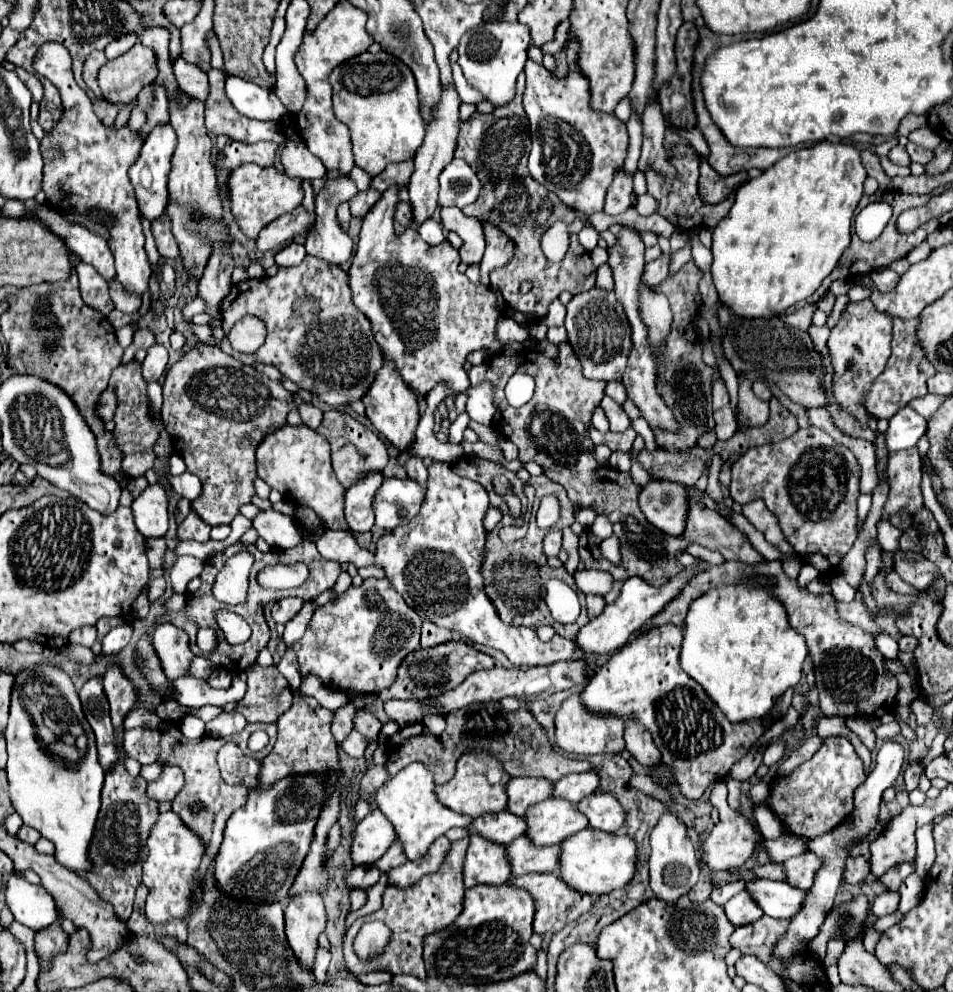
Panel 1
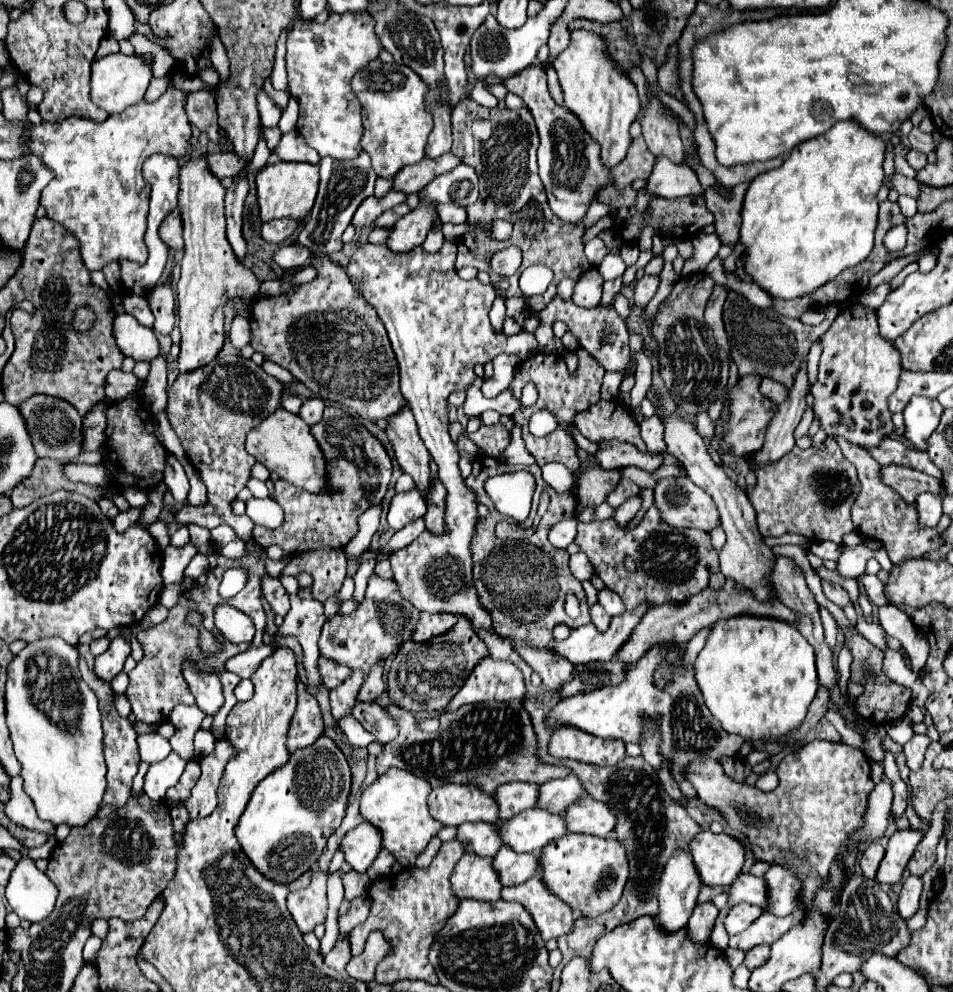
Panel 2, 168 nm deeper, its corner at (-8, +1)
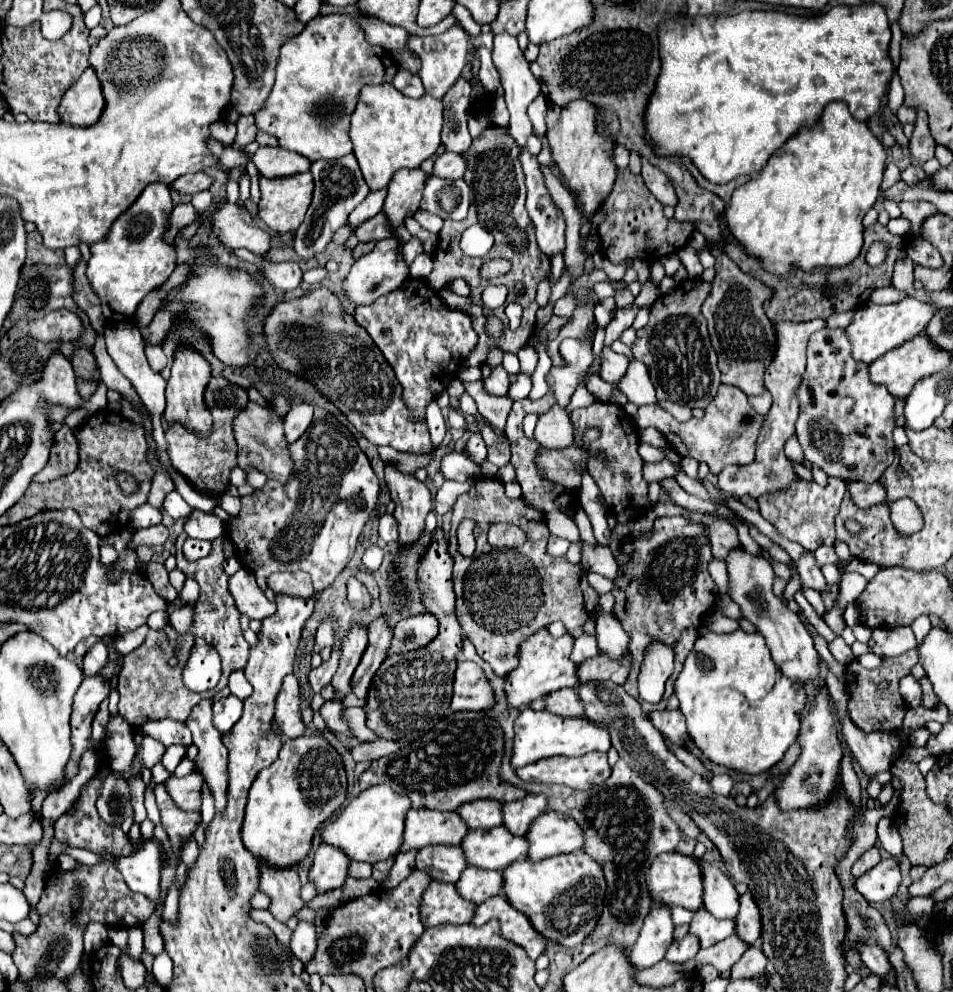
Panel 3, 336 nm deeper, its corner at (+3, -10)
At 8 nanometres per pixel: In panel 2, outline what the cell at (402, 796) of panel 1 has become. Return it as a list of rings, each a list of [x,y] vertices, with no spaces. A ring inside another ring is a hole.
[[[389,769],[373,785],[369,785],[361,797],[361,815],[381,831],[383,847],[391,851],[403,867],[413,867],[415,859],[427,849],[431,837],[443,829],[427,809],[429,793],[431,785],[427,785],[421,777],[399,769]]]

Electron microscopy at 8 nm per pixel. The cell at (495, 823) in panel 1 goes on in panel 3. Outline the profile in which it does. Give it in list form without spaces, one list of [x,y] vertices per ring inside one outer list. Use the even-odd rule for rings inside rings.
[[[426,846],[416,854],[416,868],[424,870],[434,882],[454,884],[466,868],[460,846]]]

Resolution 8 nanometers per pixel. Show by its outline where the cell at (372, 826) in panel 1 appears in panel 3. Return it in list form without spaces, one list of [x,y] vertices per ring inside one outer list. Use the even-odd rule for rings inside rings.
[[[320,844],[314,852],[314,860],[308,872],[308,880],[314,884],[316,894],[326,894],[328,890],[336,890],[344,884],[348,874],[348,856],[334,846]]]

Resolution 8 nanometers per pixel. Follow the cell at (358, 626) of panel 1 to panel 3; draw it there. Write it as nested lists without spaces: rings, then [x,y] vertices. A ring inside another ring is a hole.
[[[354,576],[348,580],[348,602],[354,608],[368,608],[372,604],[372,598],[370,598],[368,590]]]

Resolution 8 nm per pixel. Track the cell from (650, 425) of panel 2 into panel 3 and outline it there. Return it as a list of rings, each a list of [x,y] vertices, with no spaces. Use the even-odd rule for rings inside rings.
[[[640,444],[638,452],[644,458],[644,462],[654,462],[654,460],[666,458],[666,446],[664,448],[656,448],[656,446],[650,446],[650,444]]]

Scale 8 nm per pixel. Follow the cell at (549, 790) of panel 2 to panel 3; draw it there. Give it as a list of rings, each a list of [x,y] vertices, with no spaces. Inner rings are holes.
[[[528,794],[522,800],[502,804],[502,816],[504,816],[504,826],[514,834],[514,836],[524,836],[528,832],[530,822],[540,816],[548,806],[546,796],[542,794]]]

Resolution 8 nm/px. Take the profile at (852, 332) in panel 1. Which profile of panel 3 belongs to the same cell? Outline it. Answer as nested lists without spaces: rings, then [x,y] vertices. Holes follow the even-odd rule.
[[[822,328],[808,340],[808,364],[806,372],[796,388],[800,404],[800,416],[796,422],[796,438],[804,448],[804,456],[810,464],[822,468],[826,476],[840,478],[844,482],[876,482],[894,460],[892,432],[896,428],[894,396],[876,386],[868,378],[868,364],[860,364],[850,356],[850,342],[844,330]]]

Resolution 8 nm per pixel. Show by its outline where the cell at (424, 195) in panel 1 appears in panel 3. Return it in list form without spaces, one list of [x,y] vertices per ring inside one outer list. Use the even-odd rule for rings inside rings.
[[[386,238],[386,240],[380,240],[370,254],[366,254],[354,262],[350,274],[342,282],[342,290],[344,290],[346,298],[350,300],[350,304],[368,306],[368,304],[374,304],[380,296],[386,296],[388,292],[400,288],[404,284],[406,274],[408,274],[408,266],[402,260],[400,244],[396,242],[396,238],[394,240]]]

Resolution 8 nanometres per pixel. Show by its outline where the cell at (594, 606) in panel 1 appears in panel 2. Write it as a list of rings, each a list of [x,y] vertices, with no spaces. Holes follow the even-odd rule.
[[[595,603],[595,605],[591,607],[591,621],[597,625],[597,629],[599,629],[599,631],[605,631],[605,629],[609,627],[611,617],[607,617],[607,613],[603,613],[601,605],[599,605],[599,603]]]

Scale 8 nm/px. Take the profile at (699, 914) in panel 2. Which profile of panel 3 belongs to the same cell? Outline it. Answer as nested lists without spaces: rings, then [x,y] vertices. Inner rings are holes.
[[[686,934],[684,938],[672,942],[672,946],[666,952],[666,960],[668,962],[684,962],[684,960],[694,958],[698,950],[700,950],[700,944],[696,942],[696,936]]]

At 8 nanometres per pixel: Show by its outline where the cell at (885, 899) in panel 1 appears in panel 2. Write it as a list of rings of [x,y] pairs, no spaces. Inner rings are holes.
[[[907,877],[905,879],[901,893],[899,893],[899,901],[897,901],[897,913],[903,919],[909,919],[917,913],[921,891],[923,891],[923,881],[919,877]]]

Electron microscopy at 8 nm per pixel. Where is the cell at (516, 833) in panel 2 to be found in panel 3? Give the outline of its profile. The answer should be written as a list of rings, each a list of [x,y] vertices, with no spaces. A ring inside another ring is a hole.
[[[504,826],[490,830],[468,830],[460,842],[468,866],[502,872],[508,864],[526,858],[528,842],[524,836],[512,836]]]

